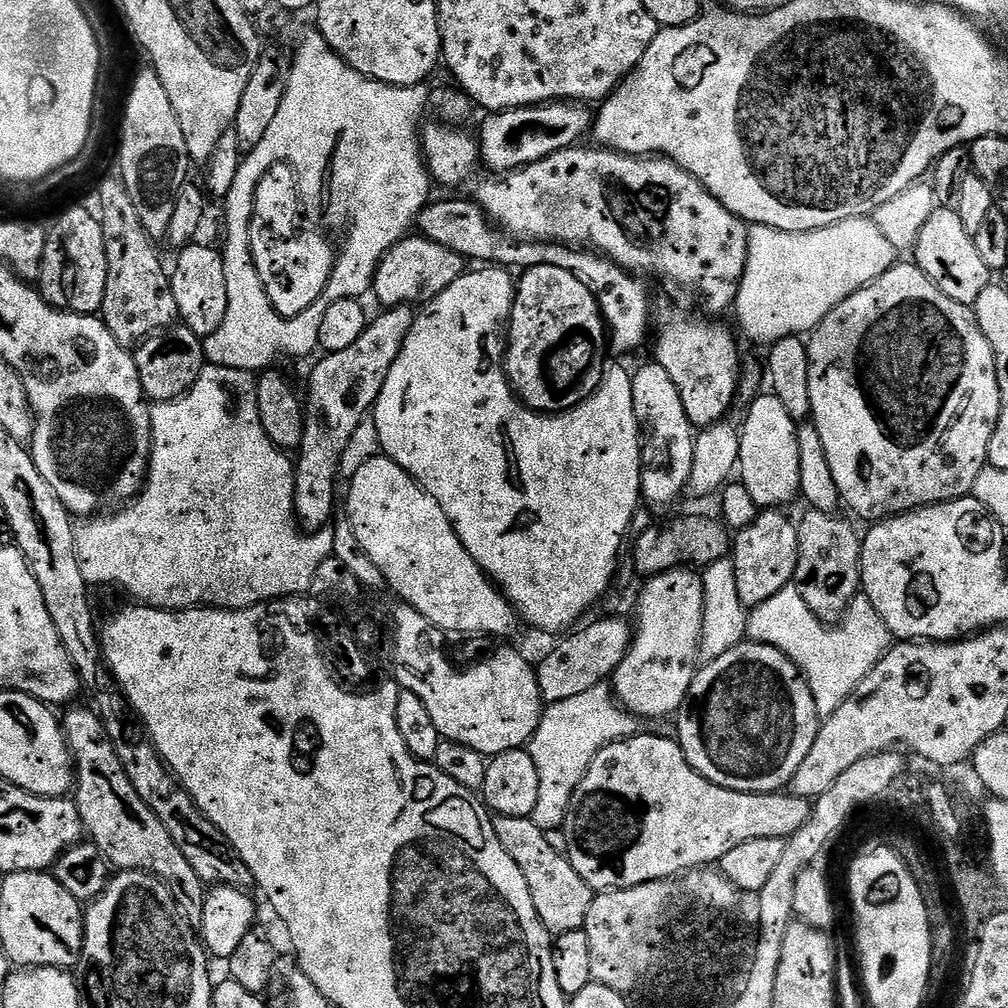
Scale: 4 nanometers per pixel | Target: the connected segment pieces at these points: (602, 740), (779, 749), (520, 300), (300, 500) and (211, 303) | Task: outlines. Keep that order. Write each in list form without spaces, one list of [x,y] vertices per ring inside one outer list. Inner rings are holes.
[[[608,686],[591,688],[586,694],[547,705],[538,730],[526,745],[538,770],[538,803],[530,817],[534,826],[549,834],[559,833],[564,826],[570,798],[574,790],[578,790],[578,782],[582,782],[586,770],[590,770],[590,762],[607,744],[637,735],[636,724],[637,717],[620,707]]]
[[[745,642],[697,671],[674,723],[680,749],[702,778],[739,792],[778,792],[791,785],[798,766],[810,754],[822,717],[800,667],[787,654],[769,644]]]
[[[534,266],[521,273],[516,284],[512,310],[506,325],[504,369],[521,403],[538,414],[568,411],[581,399],[593,394],[606,368],[604,348],[608,346],[608,328],[600,304],[593,292],[578,278],[560,266]]]
[[[399,304],[396,308],[386,308],[379,313],[381,316],[373,315],[368,321],[368,328],[362,330],[362,334],[358,338],[358,342],[354,342],[346,350],[338,350],[337,352],[329,352],[321,355],[320,361],[312,368],[312,373],[308,376],[308,396],[306,392],[306,423],[304,425],[304,433],[302,434],[302,442],[294,456],[294,471],[292,473],[292,508],[296,512],[296,523],[306,532],[322,532],[331,525],[334,519],[336,508],[336,480],[340,476],[340,463],[342,462],[342,454],[346,454],[346,442],[350,442],[350,438],[354,436],[354,430],[358,430],[358,426],[366,417],[375,409],[376,399],[382,390],[382,386],[386,382],[386,374],[390,374],[390,366],[394,366],[394,358],[398,358],[400,347],[406,342],[406,338],[412,329],[412,323],[417,318],[417,313],[413,311],[407,304]]]
[[[193,242],[186,248],[179,249],[176,269],[170,272],[172,293],[179,319],[183,327],[189,328],[198,337],[214,334],[218,326],[222,326],[222,318],[226,318],[228,303],[226,302],[226,270],[224,258],[208,244]]]

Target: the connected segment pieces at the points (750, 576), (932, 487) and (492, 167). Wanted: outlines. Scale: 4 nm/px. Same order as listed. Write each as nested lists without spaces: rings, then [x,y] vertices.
[[[764,510],[756,515],[746,530],[735,533],[730,544],[730,559],[734,562],[734,578],[738,578],[738,598],[751,610],[774,598],[778,590],[795,581],[798,566],[798,534],[796,524],[784,510]]]
[[[897,262],[890,270],[886,270],[886,274],[882,274],[862,290],[850,294],[850,298],[830,310],[830,314],[826,314],[824,321],[811,333],[807,345],[812,407],[810,420],[816,425],[818,435],[822,438],[826,462],[830,462],[834,482],[838,482],[843,507],[848,507],[853,512],[853,517],[861,516],[867,522],[879,522],[890,516],[903,516],[905,512],[913,512],[915,508],[925,508],[928,504],[960,500],[971,493],[974,482],[978,482],[978,474],[982,474],[988,463],[990,434],[994,434],[994,426],[998,426],[1000,391],[994,366],[994,350],[990,350],[990,342],[986,342],[986,334],[982,334],[975,311],[969,305],[954,302],[954,298],[942,294],[942,290],[938,290],[938,286],[934,286],[934,282],[926,278],[926,274],[915,262]]]
[[[553,102],[550,104],[535,104],[534,106],[526,106],[525,108],[511,108],[510,110],[506,110],[505,112],[494,112],[488,115],[485,115],[483,118],[484,121],[480,124],[480,132],[478,131],[478,147],[480,150],[480,159],[482,161],[483,167],[488,167],[487,170],[492,174],[507,174],[510,172],[517,172],[520,168],[525,168],[526,166],[530,166],[534,162],[538,162],[542,158],[546,158],[550,154],[554,154],[558,150],[566,150],[567,148],[573,147],[577,143],[576,140],[579,136],[587,137],[589,135],[590,129],[592,127],[592,121],[594,119],[593,109],[588,109],[591,107],[585,106],[580,102]]]

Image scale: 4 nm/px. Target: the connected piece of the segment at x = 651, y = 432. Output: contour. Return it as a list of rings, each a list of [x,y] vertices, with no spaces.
[[[649,362],[635,369],[632,389],[636,419],[643,427],[644,424],[648,427],[648,437],[643,437],[640,453],[640,495],[652,504],[672,504],[685,495],[690,478],[696,440],[694,425],[688,420],[686,406],[682,406],[678,386],[674,386],[670,374],[666,374],[660,364]]]

